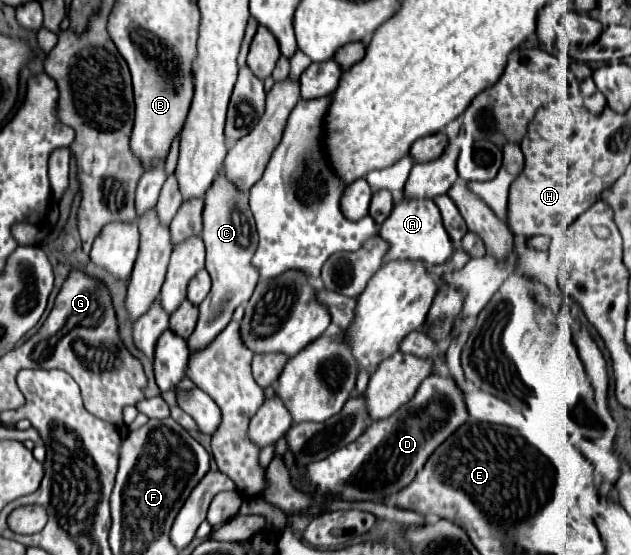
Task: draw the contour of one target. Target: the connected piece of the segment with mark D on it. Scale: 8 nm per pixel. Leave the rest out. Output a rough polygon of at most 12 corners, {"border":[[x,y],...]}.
{"border":[[430,374],[396,414],[306,480],[382,502],[466,422],[464,392]]}

